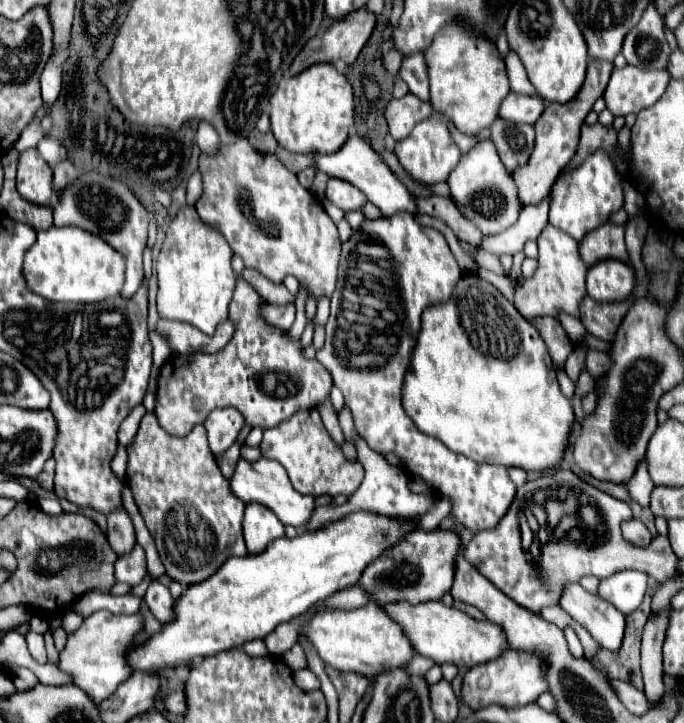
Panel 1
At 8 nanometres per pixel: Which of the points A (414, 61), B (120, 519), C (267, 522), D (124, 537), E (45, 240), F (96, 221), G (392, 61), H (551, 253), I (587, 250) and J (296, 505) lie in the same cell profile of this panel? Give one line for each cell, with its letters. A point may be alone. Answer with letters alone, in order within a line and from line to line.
A
B D
C
E
F
G
H
I
J

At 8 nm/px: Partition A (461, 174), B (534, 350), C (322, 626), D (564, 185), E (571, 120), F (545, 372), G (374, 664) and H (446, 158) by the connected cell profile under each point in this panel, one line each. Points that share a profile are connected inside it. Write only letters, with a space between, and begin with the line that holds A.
A
B F
C G
D
E
H

